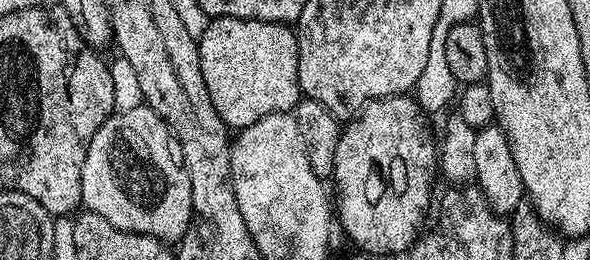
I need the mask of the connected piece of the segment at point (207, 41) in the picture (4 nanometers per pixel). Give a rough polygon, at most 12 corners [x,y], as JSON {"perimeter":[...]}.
{"perimeter":[[213,19],[202,82],[232,130],[302,99],[295,31]]}

